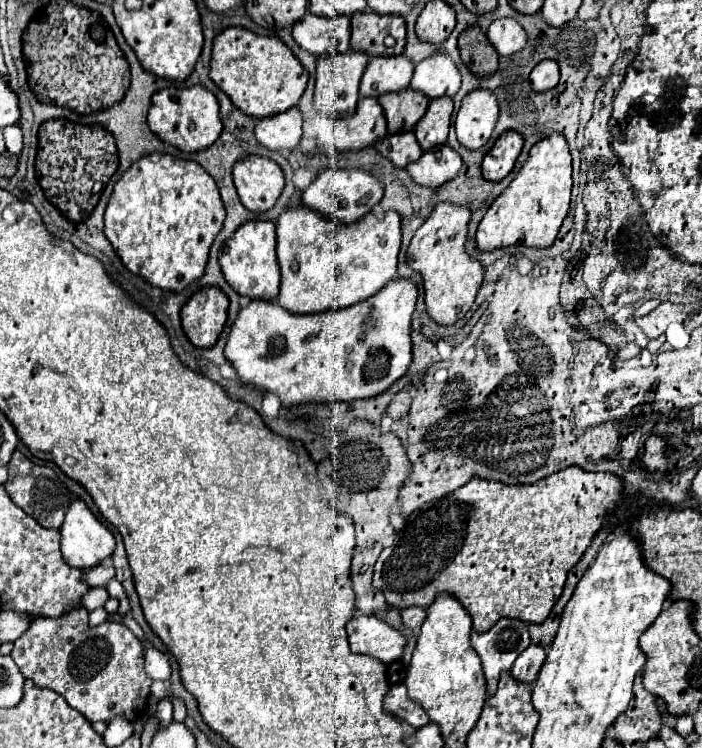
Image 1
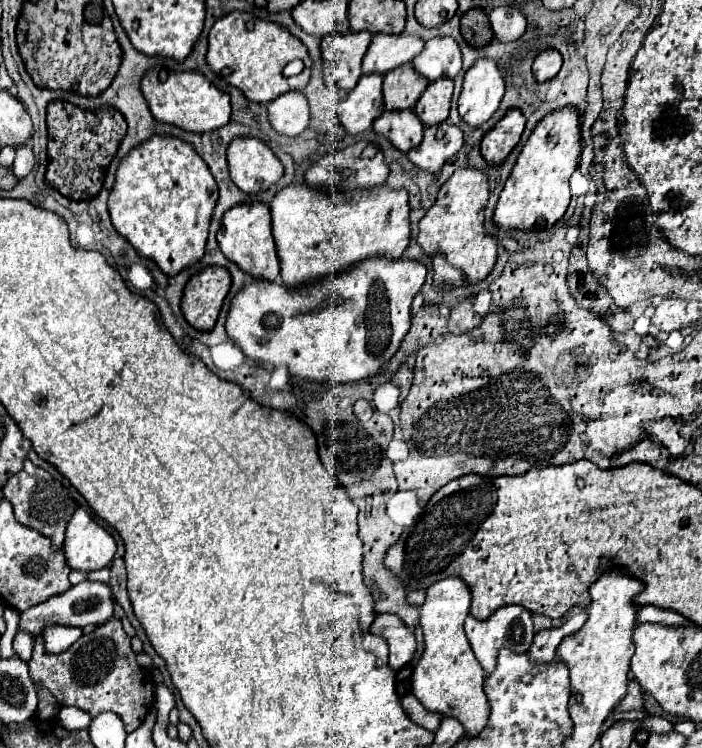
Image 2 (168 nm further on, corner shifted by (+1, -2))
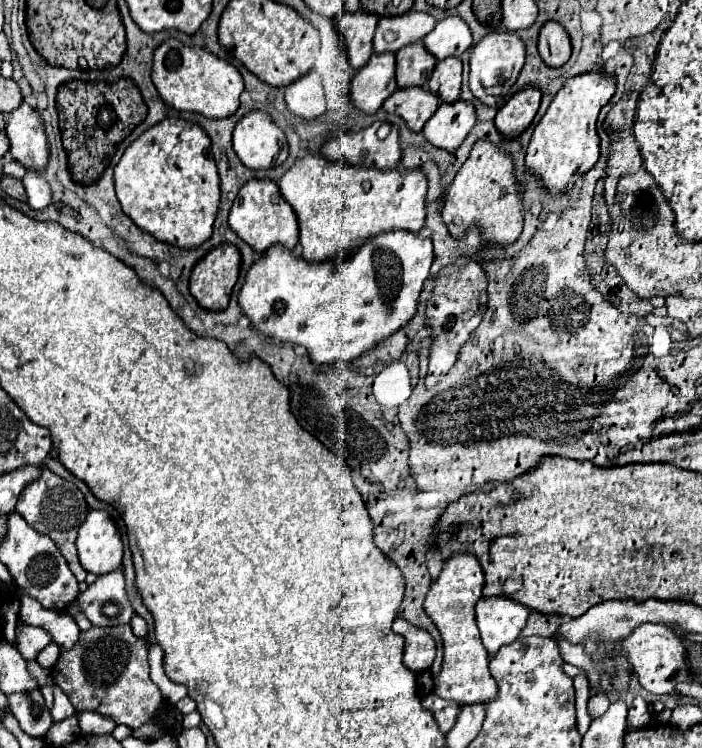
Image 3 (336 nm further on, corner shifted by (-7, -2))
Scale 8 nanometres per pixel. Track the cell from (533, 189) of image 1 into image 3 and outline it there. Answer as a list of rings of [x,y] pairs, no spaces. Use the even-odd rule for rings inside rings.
[[[582,74],[564,84],[554,96],[550,108],[536,124],[524,164],[526,170],[544,186],[548,194],[570,192],[576,180],[594,168],[600,156],[600,138],[596,134],[598,112],[612,98],[616,86],[610,76]]]

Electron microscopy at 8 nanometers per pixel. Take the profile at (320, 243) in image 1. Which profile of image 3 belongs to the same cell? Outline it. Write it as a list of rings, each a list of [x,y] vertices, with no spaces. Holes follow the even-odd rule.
[[[306,154],[280,178],[278,186],[284,200],[288,200],[288,204],[296,212],[300,228],[300,256],[306,262],[324,262],[342,250],[354,252],[362,244],[366,244],[368,238],[382,232],[408,230],[416,234],[424,228],[424,198],[428,184],[426,176],[420,170],[400,172],[400,166],[392,170],[366,170],[348,164],[328,162],[320,154]]]

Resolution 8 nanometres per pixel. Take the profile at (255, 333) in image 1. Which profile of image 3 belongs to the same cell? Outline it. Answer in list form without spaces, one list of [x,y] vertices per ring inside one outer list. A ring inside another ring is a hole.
[[[404,230],[382,232],[370,238],[356,252],[340,252],[336,258],[318,264],[306,262],[294,252],[286,252],[284,248],[270,248],[248,270],[246,282],[238,296],[238,304],[242,314],[250,318],[250,326],[254,330],[278,342],[306,348],[314,364],[354,362],[368,350],[382,344],[382,340],[388,340],[414,318],[418,296],[422,292],[424,280],[428,278],[432,262],[432,240]]]

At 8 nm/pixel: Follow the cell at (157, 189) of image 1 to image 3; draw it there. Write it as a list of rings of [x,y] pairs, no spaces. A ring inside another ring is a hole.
[[[168,118],[148,128],[136,142],[132,142],[120,158],[116,170],[116,196],[122,210],[136,222],[136,226],[160,242],[178,246],[182,250],[196,250],[212,236],[212,224],[220,204],[220,178],[210,152],[210,138],[194,122]]]

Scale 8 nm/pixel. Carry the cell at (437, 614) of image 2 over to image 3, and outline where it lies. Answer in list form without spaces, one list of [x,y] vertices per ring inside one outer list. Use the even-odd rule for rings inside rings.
[[[452,556],[444,568],[438,580],[432,582],[426,600],[424,610],[436,624],[442,642],[444,642],[444,660],[442,670],[436,678],[434,694],[446,700],[456,700],[460,706],[468,704],[490,704],[496,698],[498,686],[488,670],[488,652],[480,640],[476,618],[474,618],[474,606],[482,598],[482,586],[484,586],[484,574],[480,564],[474,556]]]

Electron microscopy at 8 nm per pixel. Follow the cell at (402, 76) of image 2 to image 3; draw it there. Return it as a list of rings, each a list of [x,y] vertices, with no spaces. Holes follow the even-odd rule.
[[[422,42],[410,44],[396,52],[396,84],[400,90],[404,88],[426,88],[428,80],[436,68],[436,60],[428,56]]]

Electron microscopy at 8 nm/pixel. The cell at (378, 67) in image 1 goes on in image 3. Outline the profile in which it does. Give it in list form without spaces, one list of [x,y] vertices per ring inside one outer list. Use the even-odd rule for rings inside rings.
[[[410,10],[404,16],[396,18],[380,18],[374,34],[374,52],[398,52],[408,44],[416,44],[424,40],[428,32],[434,28],[434,18],[430,14]]]

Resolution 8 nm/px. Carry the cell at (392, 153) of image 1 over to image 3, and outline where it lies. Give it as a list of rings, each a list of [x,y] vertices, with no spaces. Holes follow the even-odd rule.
[[[408,88],[408,90],[396,90],[384,102],[382,108],[388,114],[396,112],[412,132],[420,132],[438,106],[440,106],[438,98],[434,94],[430,94],[428,90]]]

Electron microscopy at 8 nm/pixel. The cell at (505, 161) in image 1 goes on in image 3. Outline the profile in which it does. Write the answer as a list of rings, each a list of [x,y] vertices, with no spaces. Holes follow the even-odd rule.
[[[524,88],[518,94],[514,94],[496,114],[496,128],[508,136],[508,140],[518,138],[534,120],[538,106],[540,106],[540,90],[536,88]]]

